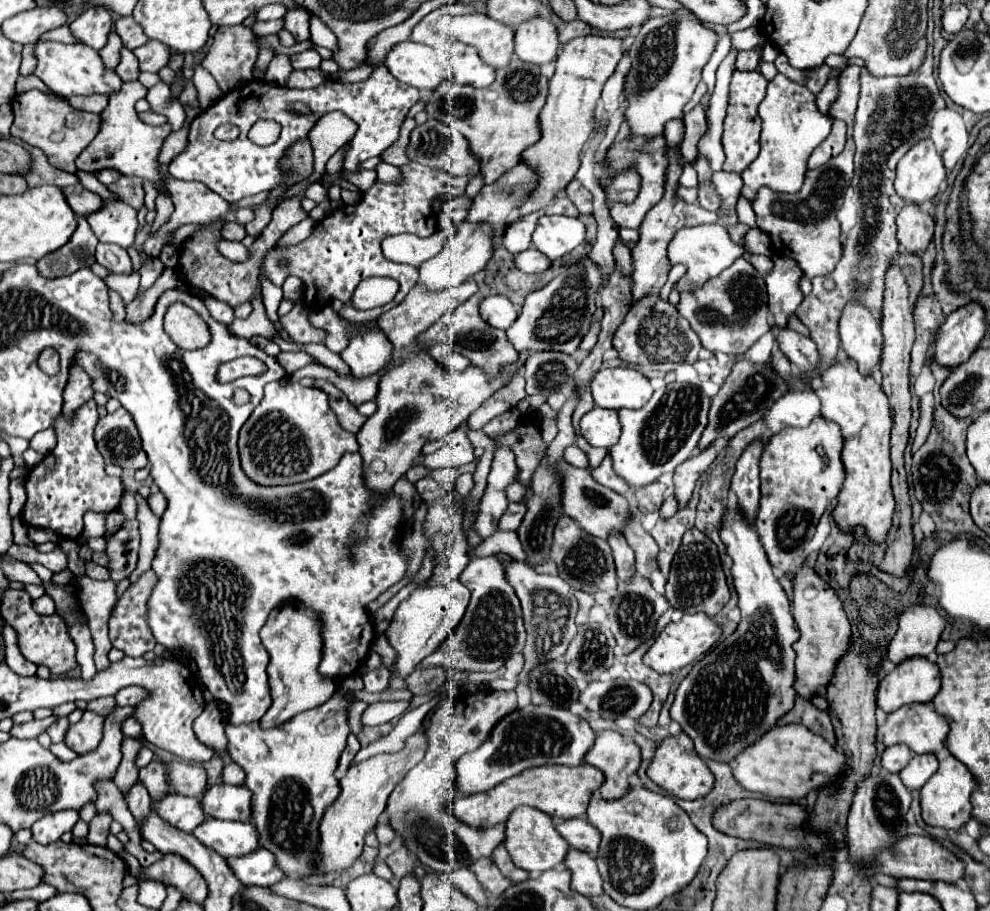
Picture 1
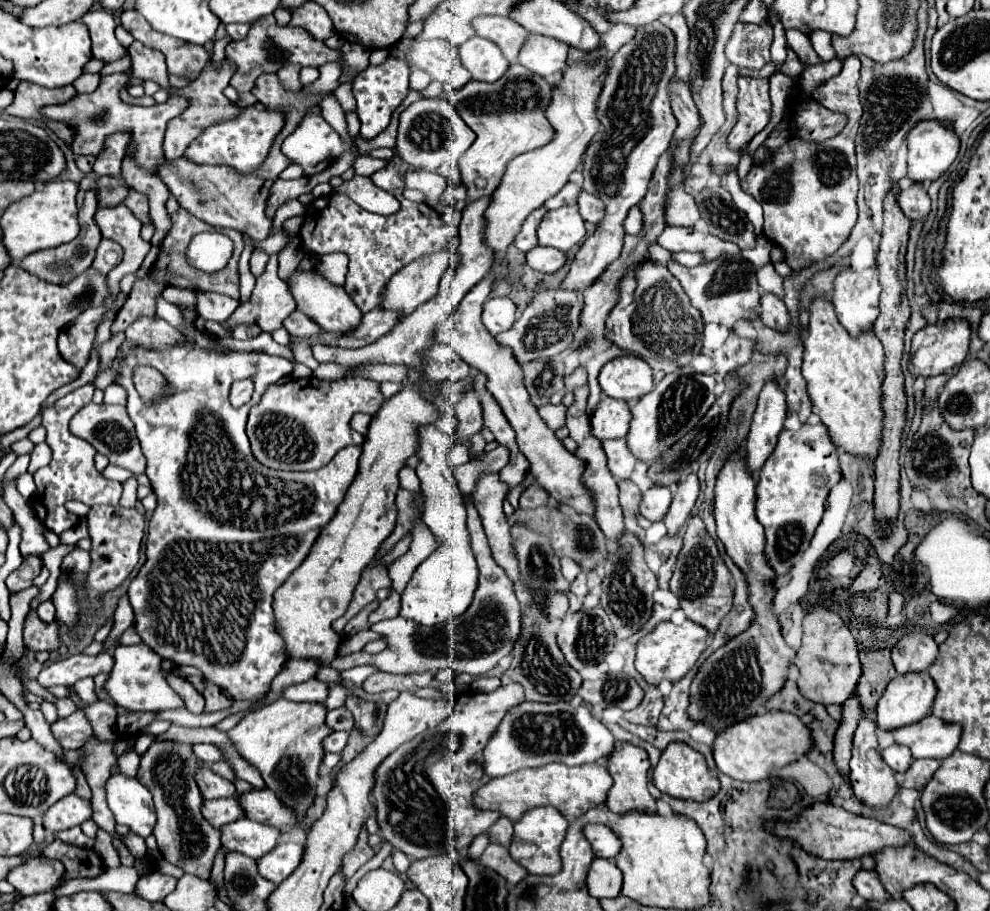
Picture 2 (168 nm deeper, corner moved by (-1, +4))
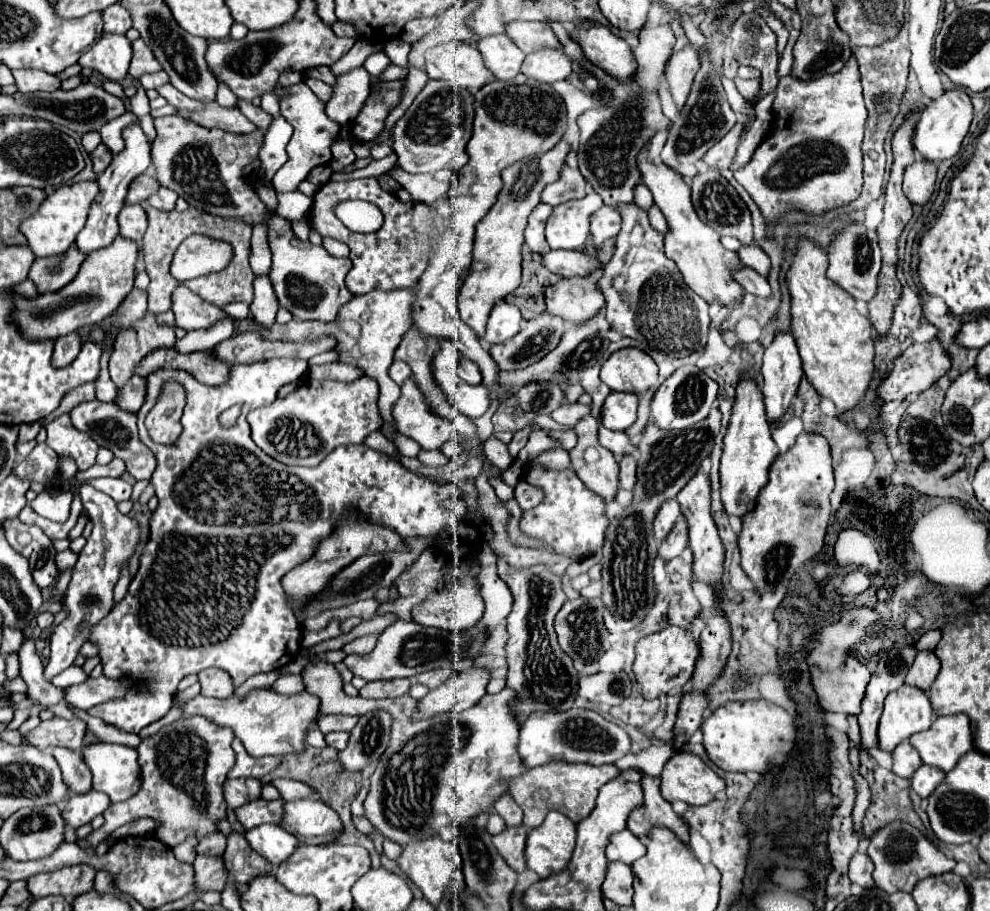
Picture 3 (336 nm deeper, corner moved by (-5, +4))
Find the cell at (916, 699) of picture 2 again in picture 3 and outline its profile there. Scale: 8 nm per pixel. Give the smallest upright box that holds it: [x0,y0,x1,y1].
[878,686,932,752]

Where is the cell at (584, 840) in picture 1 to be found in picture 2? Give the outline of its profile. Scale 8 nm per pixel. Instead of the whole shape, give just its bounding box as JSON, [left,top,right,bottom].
[584,824,622,858]

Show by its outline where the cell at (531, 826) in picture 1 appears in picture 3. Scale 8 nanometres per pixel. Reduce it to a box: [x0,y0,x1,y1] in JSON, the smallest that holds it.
[526,810,576,878]

